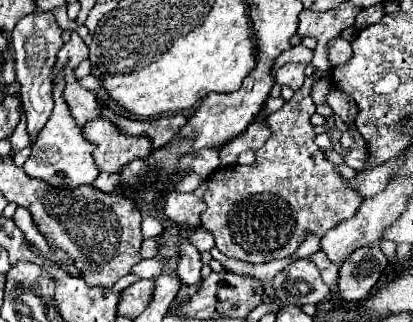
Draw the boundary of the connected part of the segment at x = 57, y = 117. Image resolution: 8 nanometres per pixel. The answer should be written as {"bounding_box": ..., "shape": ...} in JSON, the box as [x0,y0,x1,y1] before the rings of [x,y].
{"bounding_box":[23,70,99,188],"shape":[[[59,70],[55,74],[55,80],[53,80],[55,108],[53,108],[53,112],[49,116],[49,122],[39,132],[35,144],[31,144],[31,156],[29,156],[29,160],[25,162],[23,168],[25,168],[25,172],[29,176],[45,180],[51,186],[77,188],[81,184],[93,184],[93,180],[99,176],[99,170],[97,170],[95,160],[93,160],[95,144],[91,144],[89,140],[83,138],[81,128],[73,120],[73,114],[69,112],[69,106],[67,106],[67,102],[63,98],[63,88],[65,88],[65,74],[63,74],[63,70]]]}

